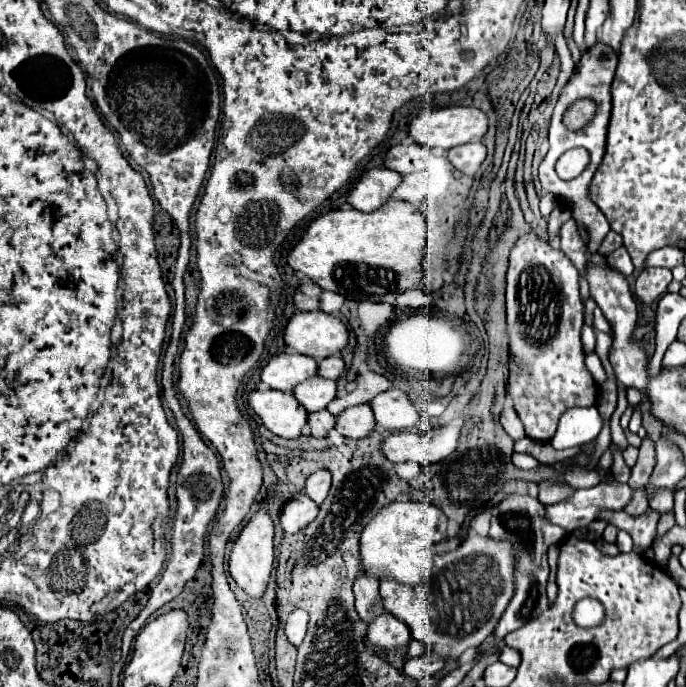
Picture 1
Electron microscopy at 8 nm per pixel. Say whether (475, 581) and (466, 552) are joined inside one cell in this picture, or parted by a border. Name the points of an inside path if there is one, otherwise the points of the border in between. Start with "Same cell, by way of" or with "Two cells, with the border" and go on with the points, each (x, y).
Same cell, by way of (473, 555)

